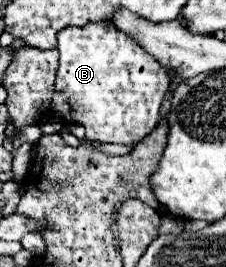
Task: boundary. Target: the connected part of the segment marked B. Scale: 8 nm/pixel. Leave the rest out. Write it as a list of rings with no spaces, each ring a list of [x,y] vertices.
[[[98,21],[58,33],[60,69],[52,111],[66,123],[82,123],[88,141],[136,145],[156,127],[160,105],[170,89],[170,71],[112,23]]]

